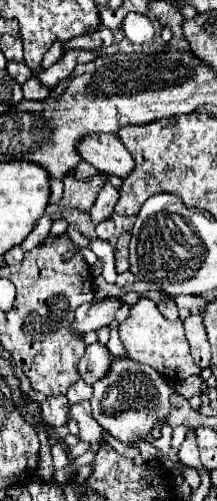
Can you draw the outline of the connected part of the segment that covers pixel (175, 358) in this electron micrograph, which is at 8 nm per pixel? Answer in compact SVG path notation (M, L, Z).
M141 297L131 307L129 317L119 325L119 335L121 335L121 341L123 341L131 359L151 365L155 371L163 373L171 381L183 381L191 375L201 373L201 369L193 363L193 359L189 355L189 343L187 343L187 337L183 333L183 323L179 319L177 321L165 319L159 313L157 303L153 303L147 297Z

